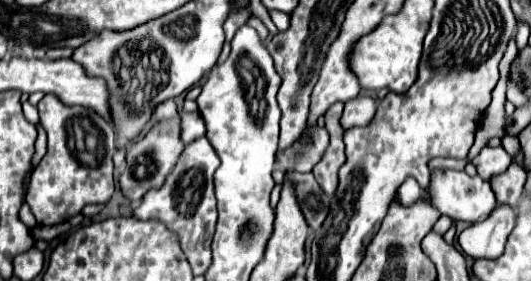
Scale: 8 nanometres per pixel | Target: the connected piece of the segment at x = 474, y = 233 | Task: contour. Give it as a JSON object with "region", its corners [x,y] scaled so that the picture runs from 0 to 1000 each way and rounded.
{"region":[[[938,730],[908,794],[893,794],[866,829],[866,879],[889,922],[934,922],[945,907],[968,801],[968,744],[957,730]]]}

